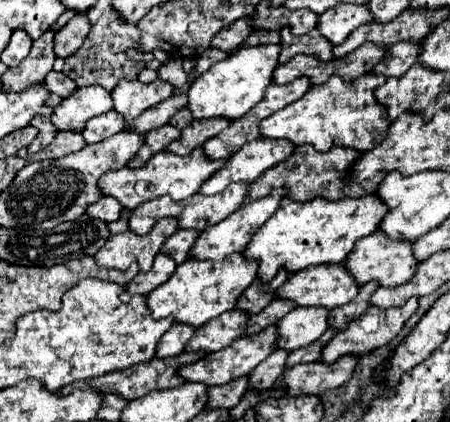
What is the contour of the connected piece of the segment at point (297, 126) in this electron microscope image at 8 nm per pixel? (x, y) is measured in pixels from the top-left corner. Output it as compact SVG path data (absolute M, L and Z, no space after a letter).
M333 75L325 85L311 87L299 101L273 113L261 121L261 137L265 139L289 139L293 145L313 145L317 151L329 151L333 147L351 147L365 153L377 147L391 125L387 111L373 97L373 89L385 83L383 75L361 75L353 83L345 83Z

